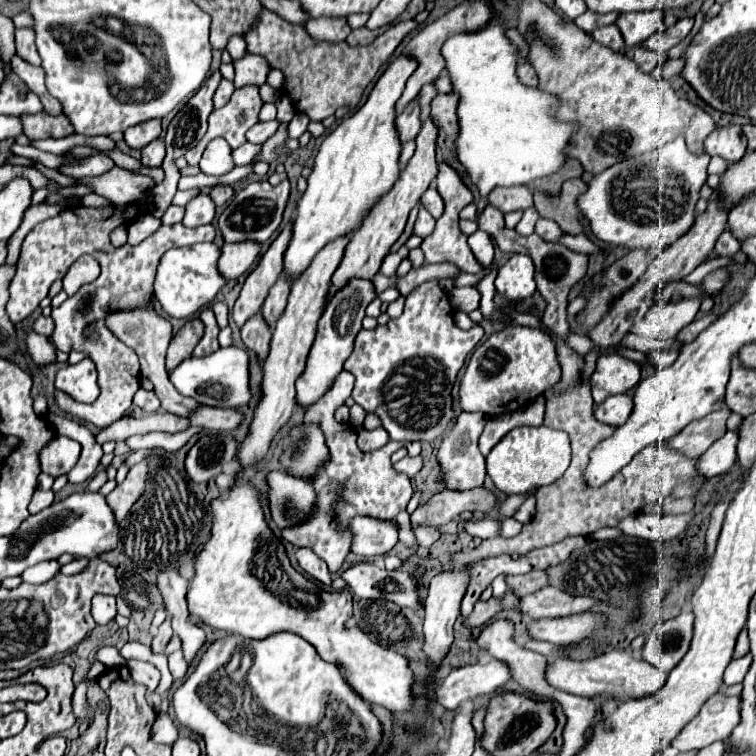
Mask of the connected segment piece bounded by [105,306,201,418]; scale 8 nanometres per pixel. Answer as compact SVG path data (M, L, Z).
M135 306L135 308L125 308L125 310L111 310L107 316L105 316L105 326L123 342L127 344L129 348L133 348L139 356L139 366L141 366L141 376L151 380L153 386L155 386L155 394L157 398L161 400L161 408L165 412L171 412L175 416L181 416L181 418L191 418L191 414L201 406L197 400L193 398L185 398L181 396L167 372L165 372L165 348L169 346L169 338L173 336L171 334L171 324L169 320L165 320L163 316L159 316L153 308L145 308L145 306Z

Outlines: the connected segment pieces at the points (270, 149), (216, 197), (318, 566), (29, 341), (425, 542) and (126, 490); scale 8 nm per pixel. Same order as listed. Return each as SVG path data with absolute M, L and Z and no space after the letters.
M281 124L279 126L279 130L261 146L261 150L259 150L259 154L253 158L253 162L257 162L257 160L267 160L267 162L271 162L271 160L277 160L277 156L283 156L287 150L283 148L283 142L287 140L287 124Z
M213 186L209 196L215 202L215 206L223 206L233 196L233 188L231 186Z
M299 548L295 552L295 558L297 558L297 564L303 568L303 572L307 572L309 576L313 576L315 580L319 580L325 586L331 584L331 574L325 568L325 562L317 560L317 556L313 556L313 552L309 552L307 548Z
M27 326L23 340L27 344L27 354L31 356L31 360L33 360L33 364L37 368L43 368L43 366L49 366L49 364L55 364L57 362L57 354L55 354L55 348L49 342L49 338L33 332Z
M411 524L411 530L413 530L419 546L425 546L425 548L429 548L441 536L439 528L435 528L435 526L425 526L425 524L417 526L417 524Z
M139 462L139 464L131 466L127 478L121 484L117 484L115 489L106 496L106 499L113 499L113 511L115 511L115 516L117 516L119 522L129 514L131 506L145 492L147 474L149 474L149 464L147 462Z

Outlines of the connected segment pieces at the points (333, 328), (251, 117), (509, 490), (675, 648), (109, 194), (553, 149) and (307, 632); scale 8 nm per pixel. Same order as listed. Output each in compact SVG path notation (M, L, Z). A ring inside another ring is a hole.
M351 278L325 306L323 316L319 318L317 326L317 338L311 346L311 354L307 358L307 368L301 374L301 380L297 380L297 404L305 406L313 404L321 398L321 392L329 390L329 384L335 380L335 376L341 372L341 364L347 360L349 352L353 350L353 340L357 332L361 330L361 320L365 318L365 308L369 302L375 300L375 286L371 280Z
M239 88L239 90L235 90L231 100L223 108L213 110L209 115L207 134L187 154L189 164L191 166L199 164L201 154L213 138L245 136L245 132L257 122L257 114L259 114L261 104L263 102L261 102L261 96L259 96L259 88Z
M549 426L537 428L515 428L489 452L485 458L487 474L493 480L493 486L505 494L533 494L535 490L553 484L563 476L571 462L571 446L569 436L563 430L553 430Z
M681 612L677 618L659 624L647 636L643 646L643 660L669 674L687 654L693 638L693 614Z
M113 168L101 176L89 176L79 180L79 184L87 184L95 190L95 194L109 198L117 206L131 204L135 198L149 196L155 182L149 176L131 174L123 168Z
M493 20L493 24L485 28L485 32L457 34L449 38L443 44L443 56L447 60L447 72L453 80L453 90L461 96L461 106L457 108L461 132L455 144L457 144L459 162L467 168L471 180L477 184L481 192L477 209L478 216L485 207L485 196L495 186L521 186L521 184L527 186L537 178L557 172L557 168L561 168L567 160L563 154L563 148L573 136L573 132L577 130L577 126L555 120L555 108L559 106L559 100L555 96L547 96L545 92L539 92L537 88L523 86L515 78L517 48L505 38L503 28L497 20Z
M239 476L237 486L231 490L227 500L213 500L213 514L215 520L211 528L211 538L195 560L195 578L191 580L187 594L189 612L201 618L211 628L233 632L251 640L263 640L279 632L293 632L303 640L307 640L309 644L313 644L313 648L325 662L337 664L343 670L345 682L353 688L353 692L359 698L363 698L369 704L381 704L387 710L405 712L413 702L411 698L413 674L407 666L407 660L401 654L369 640L357 626L351 628L347 624L353 612L353 604L349 602L351 594L347 590L325 592L321 586L307 580L305 574L293 570L281 540L277 540L273 532L269 532L267 528L257 490L247 482L243 482ZM255 570L263 570L263 580L255 576Z

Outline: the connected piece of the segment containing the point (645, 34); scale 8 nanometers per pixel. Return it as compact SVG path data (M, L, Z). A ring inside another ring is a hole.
M651 10L646 12L629 12L621 14L615 20L615 26L623 34L625 46L633 48L639 46L643 40L647 40L651 34L662 33L666 30L664 24L664 13L662 10Z

